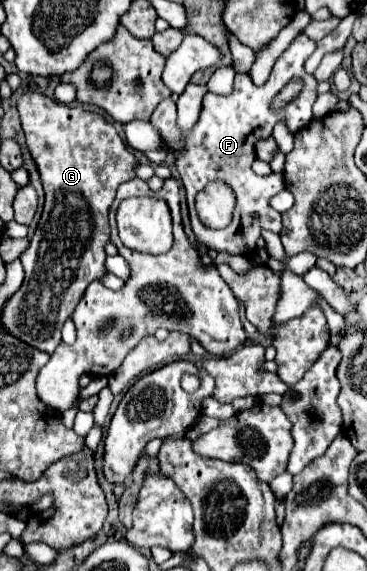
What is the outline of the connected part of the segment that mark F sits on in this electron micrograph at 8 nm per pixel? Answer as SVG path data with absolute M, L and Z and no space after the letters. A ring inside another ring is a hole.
M299 35L297 39L293 39L293 43L275 62L269 79L263 87L255 87L253 81L249 79L249 75L243 75L243 73L235 75L235 89L231 95L227 95L227 97L205 95L201 117L187 135L183 135L177 126L176 103L171 98L161 101L161 105L153 111L151 125L161 131L163 141L173 149L185 149L183 153L177 155L177 169L181 173L181 179L183 179L183 185L187 191L191 227L193 227L199 243L207 245L209 249L227 251L231 255L247 255L249 245L255 245L255 239L257 239L255 229L269 229L275 233L281 231L281 213L277 213L275 209L269 207L269 199L285 189L283 175L259 177L257 173L253 173L251 163L255 159L255 143L259 139L269 137L275 123L285 121L287 129L291 133L297 133L301 127L305 127L313 119L311 107L317 97L315 95L317 81L315 81L315 77L311 77L303 71L303 63L313 51L315 51L315 41L309 39L307 35ZM295 77L303 81L301 93L285 109L279 109L279 111L271 109L275 95ZM209 181L225 181L233 187L235 211L233 211L233 221L225 229L205 229L205 225L201 225L201 219L197 217L195 195ZM253 213L257 215L255 221L251 217Z

